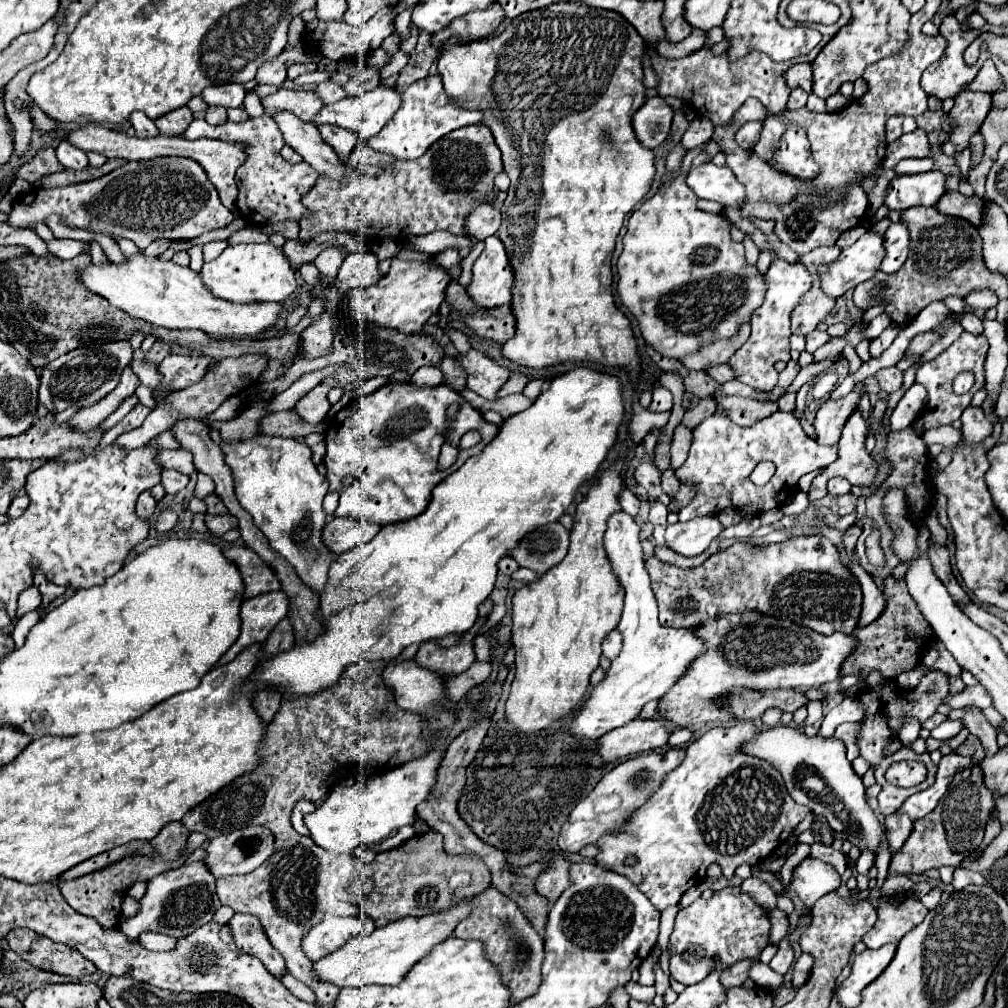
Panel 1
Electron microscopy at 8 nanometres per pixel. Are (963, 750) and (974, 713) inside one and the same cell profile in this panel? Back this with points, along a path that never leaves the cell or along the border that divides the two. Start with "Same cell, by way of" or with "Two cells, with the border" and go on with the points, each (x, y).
Two cells, with the border (970, 733), (972, 735), (975, 735), (982, 742), (983, 748), (985, 748), (986, 757)

